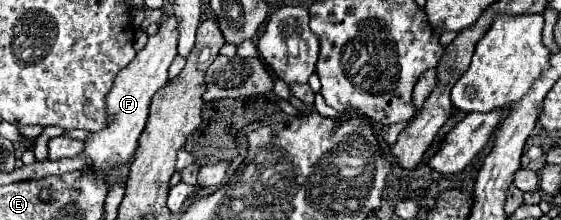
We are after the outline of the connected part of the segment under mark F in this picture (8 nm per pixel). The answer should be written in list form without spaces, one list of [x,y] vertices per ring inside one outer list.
[[[171,16],[167,22],[161,24],[155,36],[149,36],[149,42],[143,50],[137,52],[135,60],[117,74],[111,92],[107,94],[107,126],[99,132],[89,132],[87,140],[83,142],[83,154],[91,158],[91,164],[83,168],[83,172],[91,174],[105,174],[121,164],[129,162],[137,150],[137,142],[141,132],[145,130],[145,122],[149,116],[149,104],[153,94],[165,86],[167,82],[167,68],[171,66],[177,54],[177,20]]]

